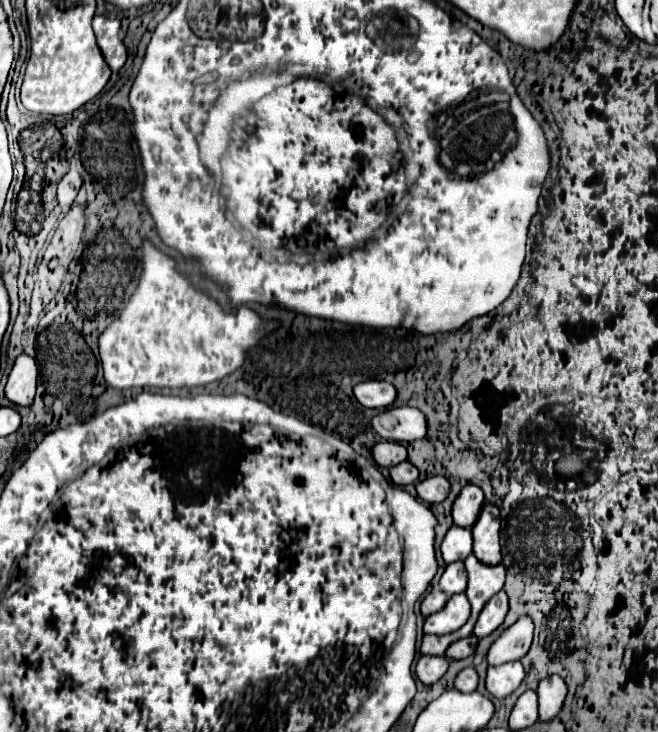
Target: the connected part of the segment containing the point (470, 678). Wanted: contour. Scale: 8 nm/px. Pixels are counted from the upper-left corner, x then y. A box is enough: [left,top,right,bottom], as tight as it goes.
[454,668,478,692]

